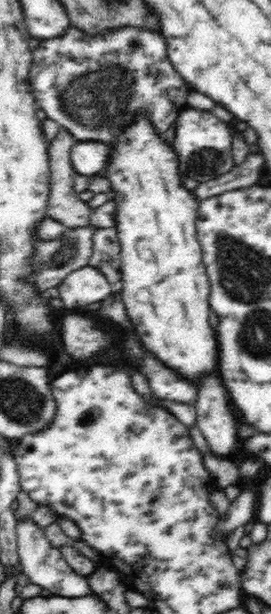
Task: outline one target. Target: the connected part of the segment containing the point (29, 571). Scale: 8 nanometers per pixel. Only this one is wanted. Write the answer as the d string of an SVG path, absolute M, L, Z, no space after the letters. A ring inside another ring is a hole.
M32 518L19 519L16 524L17 552L21 563L24 578L31 583L49 589L54 596L82 597L94 595L91 590L92 578L76 573L66 563L59 548L55 548L44 535L42 527L38 526Z

